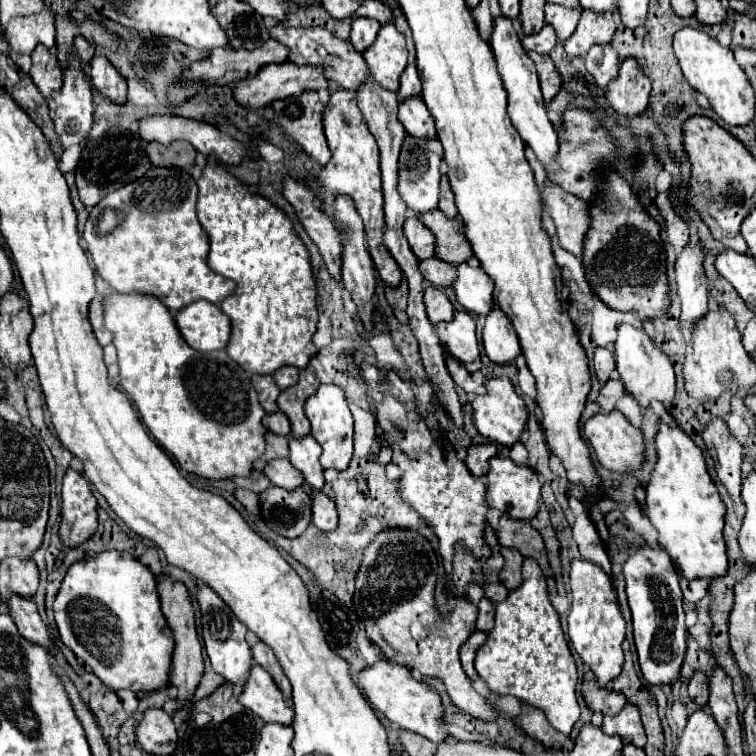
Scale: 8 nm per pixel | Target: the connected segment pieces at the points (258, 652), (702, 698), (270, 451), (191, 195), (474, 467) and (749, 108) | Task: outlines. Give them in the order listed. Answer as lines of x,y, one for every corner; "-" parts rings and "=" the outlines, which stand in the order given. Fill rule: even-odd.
257,640
257,642
251,646
251,650
253,650
253,662
259,664
259,666
263,666
263,668
271,674
271,678
277,682
277,686
279,686
281,692
283,692
283,696
285,696
287,700
291,700
289,680
287,680
287,676
283,674
283,668
279,666
273,650
271,650
265,642
261,642
261,640
=
695,672
691,682
689,682
689,694
695,700
695,704
699,704
699,706
705,706
707,700
709,700
709,688
707,688
709,684
707,684
707,680
709,678
703,672
=
267,432
265,440
267,440
267,450
265,450
265,454
255,462
255,470
263,470
265,464
271,462
273,458
287,458
287,456
289,456
287,438
277,436
277,434
273,434
273,432
=
153,166
147,174
137,178
135,182
107,194
95,208
91,208
83,232
83,240
89,246
97,274
103,280
107,280
119,294
139,292
155,296
171,310
181,310
195,300
207,300
213,304
223,302
223,298
233,294
235,282
215,274
207,266
209,238
197,220
195,202
197,202
197,184
189,172
179,168
=
473,444
467,448
465,464
473,476
485,476
489,470
489,460
497,454
493,444
=
681,28
675,34
673,40
675,56
679,60
679,66
687,78
687,82
701,94
707,96
711,108
721,116
725,124
731,126
745,126
755,116
755,98
753,88
741,70
741,66
735,62
733,52
729,48
723,48
717,40
707,36
703,30
697,28

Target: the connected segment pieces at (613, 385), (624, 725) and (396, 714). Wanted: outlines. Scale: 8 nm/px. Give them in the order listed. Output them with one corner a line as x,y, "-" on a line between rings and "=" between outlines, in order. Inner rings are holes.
609,380
603,388
601,388
601,394
599,394
599,406
603,412
611,412
615,410
617,406
617,400
625,394
625,388
623,388
623,382
621,380
=
627,704
617,716
603,716
601,728
605,734
617,734
623,740
623,744
633,744
643,748
647,742
645,730
641,726
639,710
633,704
=
379,660
371,668
359,672
357,686
363,690
369,704
373,708
377,708
379,712
383,712
401,730
409,730
419,736
425,736
427,740
431,740
435,744
445,742
449,738
449,732
443,730
445,710
443,710
439,692
435,688
431,688
429,684
415,680
405,666
401,666
393,660

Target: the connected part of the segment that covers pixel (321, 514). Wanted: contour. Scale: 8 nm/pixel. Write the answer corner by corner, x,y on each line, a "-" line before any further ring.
317,492
313,496
313,524
325,532
329,530
335,530
337,528
337,508
335,508
335,502
323,494
323,492

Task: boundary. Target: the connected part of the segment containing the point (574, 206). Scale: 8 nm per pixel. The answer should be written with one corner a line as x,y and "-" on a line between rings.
545,184
541,192
543,192
543,206
545,210
551,212
557,224
559,246
581,258
583,240
591,224
589,204
563,192
559,186
553,188
551,184

